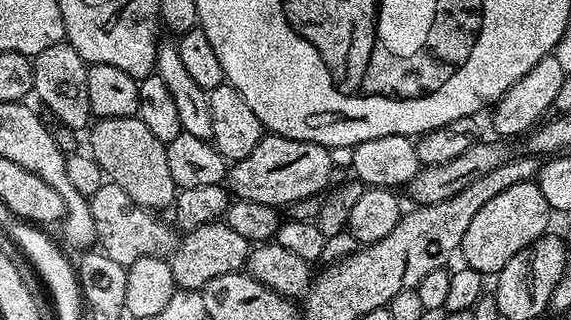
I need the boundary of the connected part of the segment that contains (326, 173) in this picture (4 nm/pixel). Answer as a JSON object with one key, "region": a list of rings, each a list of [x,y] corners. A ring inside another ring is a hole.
{"region":[[[267,134],[257,142],[257,146],[253,146],[252,152],[245,154],[245,158],[230,165],[225,184],[230,195],[237,200],[276,206],[295,204],[310,196],[318,197],[332,183],[331,156],[332,149],[324,148],[322,144]]]}

